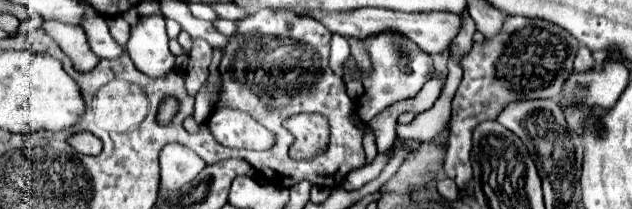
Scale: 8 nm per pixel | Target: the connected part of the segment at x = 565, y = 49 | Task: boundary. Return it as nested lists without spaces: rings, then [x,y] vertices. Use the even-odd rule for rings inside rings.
[[[506,16],[500,36],[484,38],[482,44],[472,44],[472,50],[462,58],[464,78],[452,98],[450,140],[444,160],[444,174],[452,178],[458,188],[468,186],[472,180],[470,146],[474,126],[484,120],[496,120],[506,104],[556,98],[568,80],[568,74],[574,70],[578,48],[580,44],[576,38],[568,36],[558,26],[552,28],[552,22],[524,16]]]

